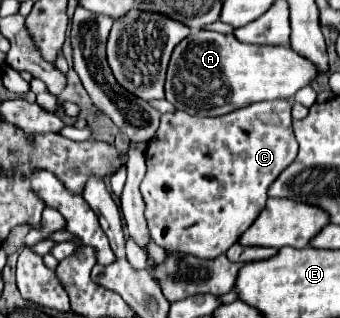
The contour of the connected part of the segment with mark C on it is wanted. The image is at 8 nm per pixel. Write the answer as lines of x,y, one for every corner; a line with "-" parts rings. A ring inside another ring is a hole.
268,100
216,118
190,116
186,112
162,114
158,134
146,150
148,172
140,184
146,202
146,220
152,240
168,254
218,258
238,242
266,206
268,186
294,162
298,142
292,132
290,100

